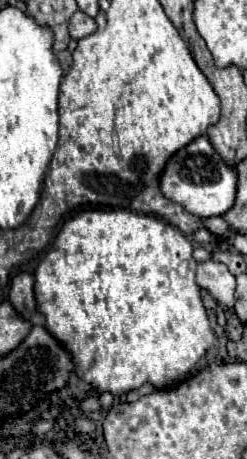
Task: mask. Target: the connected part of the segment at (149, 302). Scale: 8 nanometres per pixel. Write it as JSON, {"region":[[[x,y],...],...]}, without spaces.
{"region":[[[123,208],[85,210],[79,216],[75,216],[73,220],[65,222],[65,226],[61,228],[61,232],[57,234],[57,238],[53,242],[53,248],[39,262],[39,266],[35,270],[35,298],[39,304],[39,312],[45,316],[47,332],[57,342],[61,342],[61,346],[73,356],[75,374],[81,380],[95,386],[99,392],[111,392],[113,396],[127,394],[131,390],[141,388],[143,384],[151,384],[159,390],[165,390],[169,384],[185,378],[195,368],[199,358],[215,342],[215,332],[211,330],[205,306],[203,306],[201,296],[199,296],[199,286],[195,284],[195,266],[197,266],[197,262],[193,260],[191,242],[173,224],[169,224],[157,216],[147,216],[147,214],[139,214],[139,212],[131,212],[131,210],[123,210]]]}

